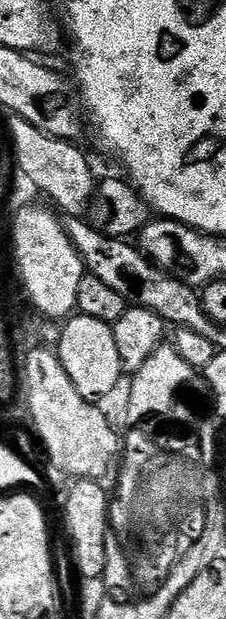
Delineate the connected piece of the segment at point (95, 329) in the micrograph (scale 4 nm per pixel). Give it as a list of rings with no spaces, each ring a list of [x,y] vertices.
[[[75,313],[61,324],[61,332],[56,354],[64,365],[64,373],[68,373],[72,379],[76,393],[91,401],[102,401],[98,399],[112,394],[117,389],[118,382],[124,379],[113,326],[104,321],[96,321],[96,317]]]

